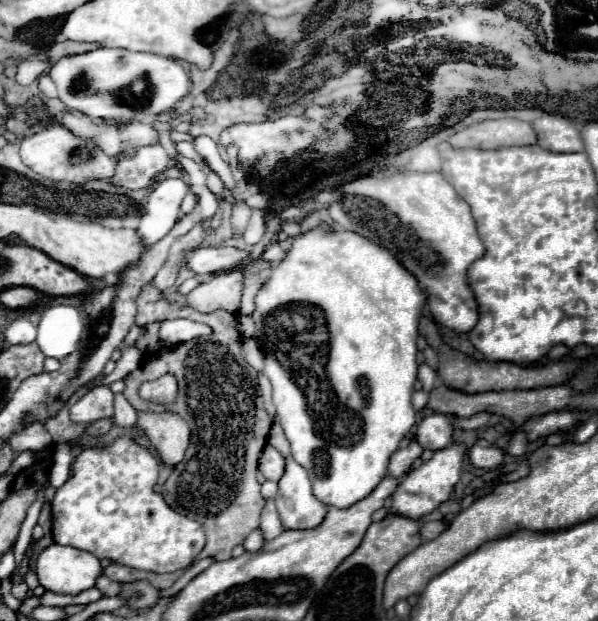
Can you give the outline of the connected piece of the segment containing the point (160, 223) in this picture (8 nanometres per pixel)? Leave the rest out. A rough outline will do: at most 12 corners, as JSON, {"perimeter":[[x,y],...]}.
{"perimeter":[[164,180],[152,190],[138,226],[156,244],[180,218],[188,184]]}

